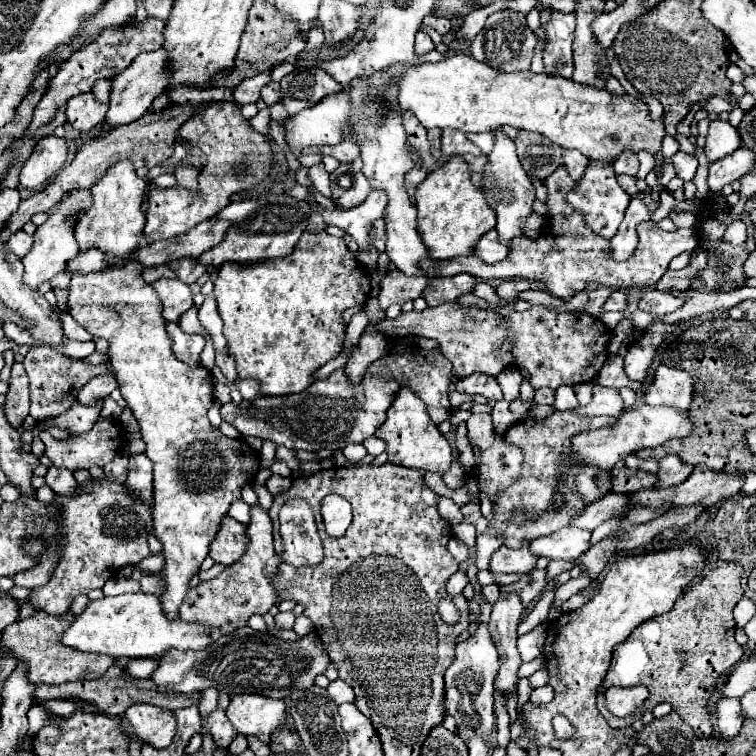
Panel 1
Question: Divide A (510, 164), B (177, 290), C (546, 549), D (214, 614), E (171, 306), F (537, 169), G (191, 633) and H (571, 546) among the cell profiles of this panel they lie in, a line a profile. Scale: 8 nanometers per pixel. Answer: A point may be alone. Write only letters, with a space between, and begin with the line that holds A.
A
B E
C H
D
F
G

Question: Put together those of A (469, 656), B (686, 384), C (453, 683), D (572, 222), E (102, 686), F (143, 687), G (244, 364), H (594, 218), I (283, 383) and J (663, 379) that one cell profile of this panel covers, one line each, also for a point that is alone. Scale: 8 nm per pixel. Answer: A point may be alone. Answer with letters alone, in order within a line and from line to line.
A C
B J
D
E F
G I
H

